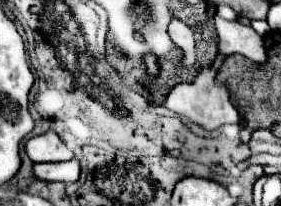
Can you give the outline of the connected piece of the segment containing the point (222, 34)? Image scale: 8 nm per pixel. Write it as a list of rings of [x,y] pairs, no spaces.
[[[222,17],[214,19],[216,25],[216,43],[218,43],[218,57],[214,61],[216,69],[220,69],[224,57],[222,55],[244,55],[246,59],[264,65],[264,43],[260,35],[250,27],[242,25],[240,21],[226,21]]]

